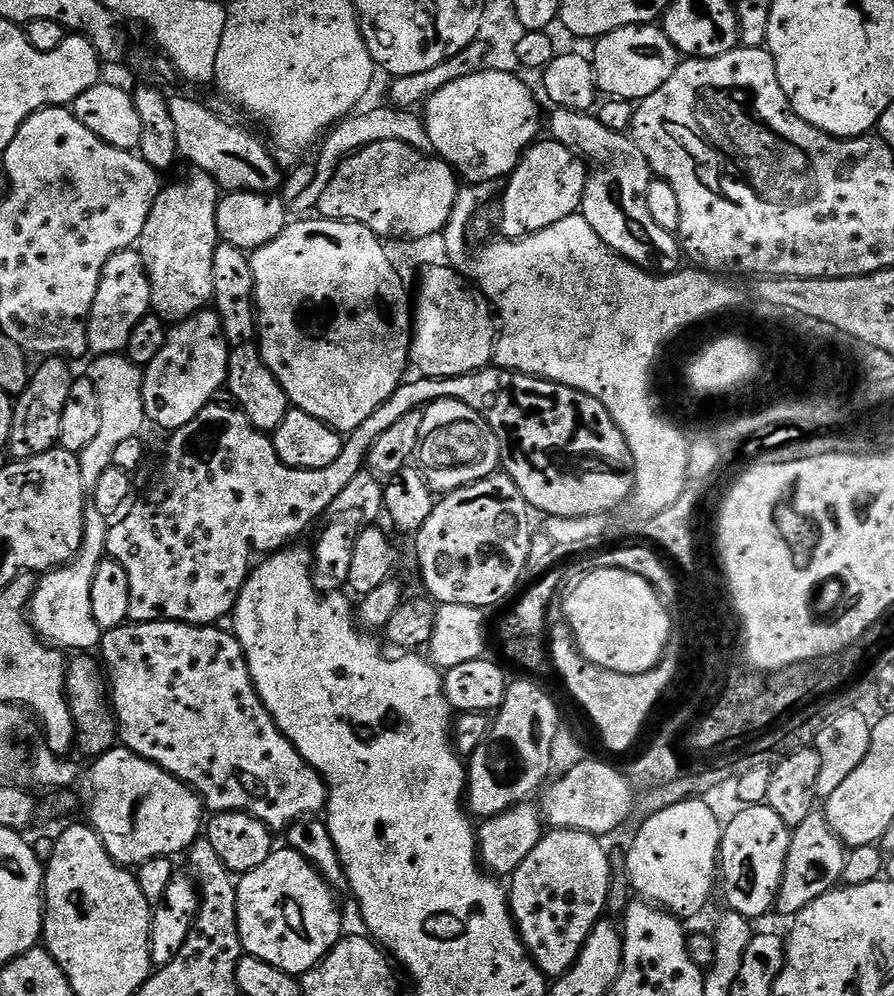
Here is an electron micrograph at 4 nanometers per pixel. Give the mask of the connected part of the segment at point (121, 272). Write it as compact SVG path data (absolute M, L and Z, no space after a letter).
M139 251L114 254L114 258L106 262L106 270L102 270L102 282L98 286L98 294L94 294L94 306L88 315L89 353L93 357L123 353L130 342L130 334L134 334L134 326L149 315L151 306L152 283Z

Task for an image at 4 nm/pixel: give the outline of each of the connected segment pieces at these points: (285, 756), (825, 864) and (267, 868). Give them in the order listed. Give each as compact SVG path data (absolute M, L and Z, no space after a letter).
M155 620L145 624L125 622L120 627L109 628L103 633L98 645L98 652L106 665L106 676L110 681L110 699L116 713L119 743L123 747L129 748L134 754L141 756L143 760L149 760L151 764L156 764L174 778L187 784L204 801L204 807L209 813L249 812L267 828L271 828L273 833L280 834L296 821L304 817L315 817L327 809L327 784L318 774L318 770L314 770L314 766L310 766L310 762L306 762L306 758L302 758L302 754L298 754L296 747L278 730L270 710L266 710L258 690L252 684L252 675L248 669L246 654L233 633L223 632L215 626L183 624L177 620Z
M812 811L797 828L792 829L786 870L782 874L780 893L776 895L775 911L787 918L794 918L806 910L814 898L822 898L822 894L831 892L844 879L845 855L846 845L823 811Z
M289 846L281 847L272 851L262 866L239 877L236 897L240 946L247 955L299 978L328 955L346 929L333 886L302 854Z

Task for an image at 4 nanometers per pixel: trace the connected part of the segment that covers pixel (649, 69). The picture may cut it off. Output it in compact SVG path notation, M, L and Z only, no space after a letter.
M639 24L619 28L595 41L596 56L591 57L592 69L596 71L596 87L605 97L643 102L671 78L682 62L676 47L666 38L663 27Z

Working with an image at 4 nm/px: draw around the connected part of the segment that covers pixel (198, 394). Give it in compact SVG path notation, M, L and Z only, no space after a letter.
M214 310L196 312L169 331L166 346L158 358L143 369L144 415L160 428L175 430L186 426L207 404L213 403L228 379L230 345L224 338L222 322Z

